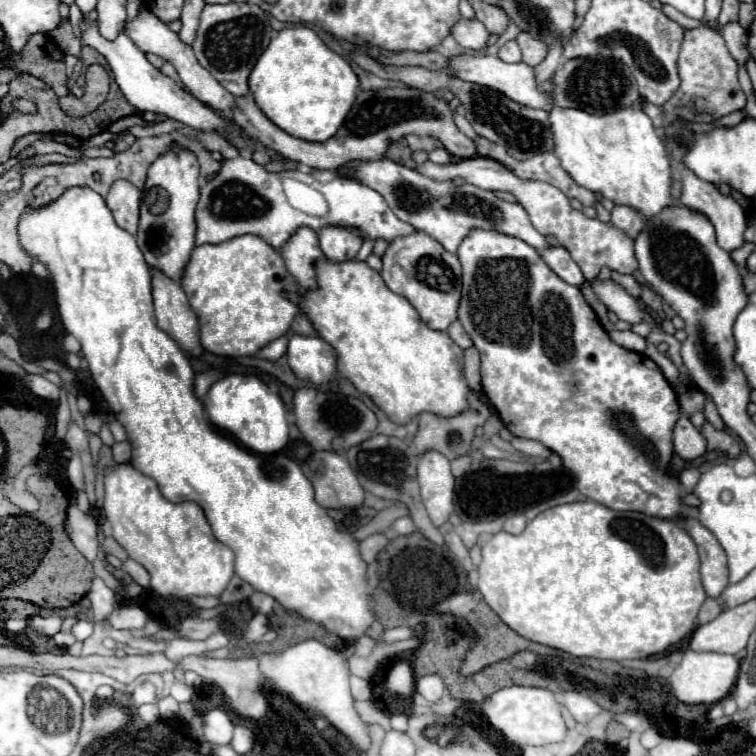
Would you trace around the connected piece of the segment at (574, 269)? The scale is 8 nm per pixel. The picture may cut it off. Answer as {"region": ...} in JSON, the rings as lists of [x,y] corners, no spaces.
{"region":[[[553,246],[545,252],[541,252],[541,256],[545,258],[547,266],[567,284],[581,288],[585,284],[585,276],[581,272],[581,268],[577,266],[577,262],[573,262],[571,254],[563,248],[563,246]]]}

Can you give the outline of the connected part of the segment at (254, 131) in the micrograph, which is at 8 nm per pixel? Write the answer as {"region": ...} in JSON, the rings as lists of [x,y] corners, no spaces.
{"region":[[[385,88],[385,90],[361,90],[357,102],[353,104],[345,124],[339,132],[327,142],[307,142],[295,138],[281,128],[277,128],[249,98],[237,98],[241,102],[241,114],[233,114],[233,122],[241,126],[249,136],[253,136],[263,146],[277,150],[283,158],[303,164],[307,168],[319,170],[335,170],[341,162],[349,162],[349,158],[383,158],[387,146],[395,140],[401,140],[405,134],[429,134],[443,142],[447,152],[457,158],[475,158],[479,156],[477,146],[471,138],[467,138],[453,122],[453,112],[447,102],[437,100],[431,92],[423,92],[417,88]]]}

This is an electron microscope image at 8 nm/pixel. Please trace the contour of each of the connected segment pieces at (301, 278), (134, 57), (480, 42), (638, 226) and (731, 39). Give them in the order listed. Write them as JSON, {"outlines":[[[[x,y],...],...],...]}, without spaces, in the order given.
{"outlines":[[[[309,228],[297,230],[297,234],[293,234],[293,238],[289,238],[289,242],[279,252],[285,258],[287,270],[295,276],[299,286],[305,292],[317,290],[315,262],[323,260],[317,232]]],[[[85,20],[81,22],[81,30],[83,30],[83,44],[95,48],[99,54],[103,54],[115,74],[115,82],[119,84],[123,96],[127,98],[127,102],[131,106],[135,106],[137,116],[143,116],[145,112],[155,112],[155,114],[163,114],[171,120],[177,120],[193,130],[199,132],[219,132],[219,130],[233,130],[233,122],[221,118],[217,112],[209,110],[209,106],[201,106],[201,102],[197,102],[197,98],[193,98],[189,92],[185,92],[181,86],[177,86],[169,76],[161,74],[161,70],[157,70],[147,56],[133,44],[133,40],[127,34],[119,34],[117,40],[113,42],[105,42],[105,38],[101,38],[97,24],[87,24]]],[[[461,18],[451,28],[451,36],[465,50],[481,50],[481,48],[487,46],[487,40],[489,40],[489,34],[487,34],[487,30],[485,30],[485,26],[481,22],[465,20],[465,18]]],[[[615,206],[611,210],[611,224],[615,228],[619,228],[621,232],[625,232],[631,240],[637,238],[637,234],[643,230],[645,220],[641,214],[637,214],[633,208],[629,206]]],[[[731,22],[731,24],[723,26],[721,34],[723,34],[725,44],[727,44],[729,52],[733,54],[733,58],[737,62],[745,62],[747,56],[749,56],[749,50],[747,50],[747,32],[737,22]]]]}

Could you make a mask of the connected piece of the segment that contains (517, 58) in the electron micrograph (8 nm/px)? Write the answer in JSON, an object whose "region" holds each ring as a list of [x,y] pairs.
{"region":[[[517,40],[507,42],[507,44],[499,50],[497,56],[499,56],[503,62],[521,62],[521,48],[519,48]]]}

